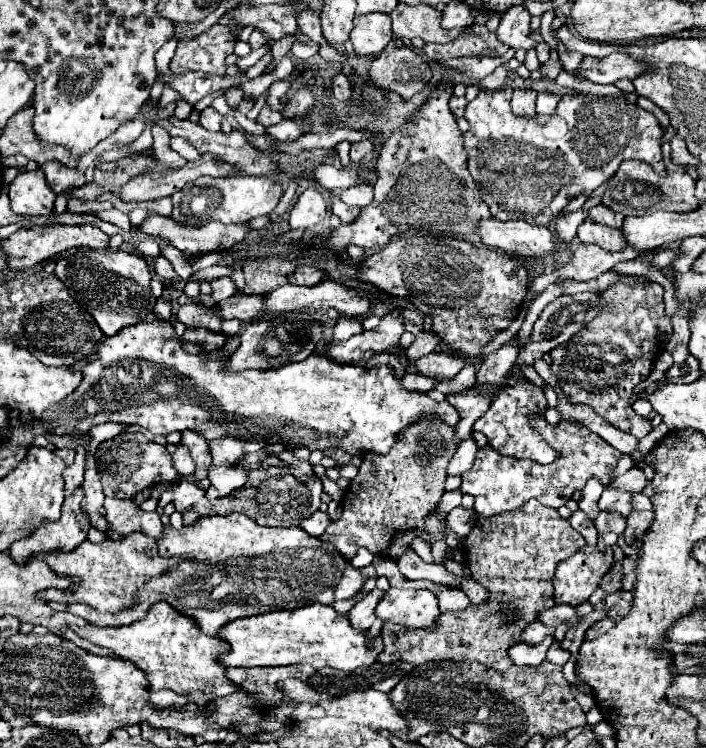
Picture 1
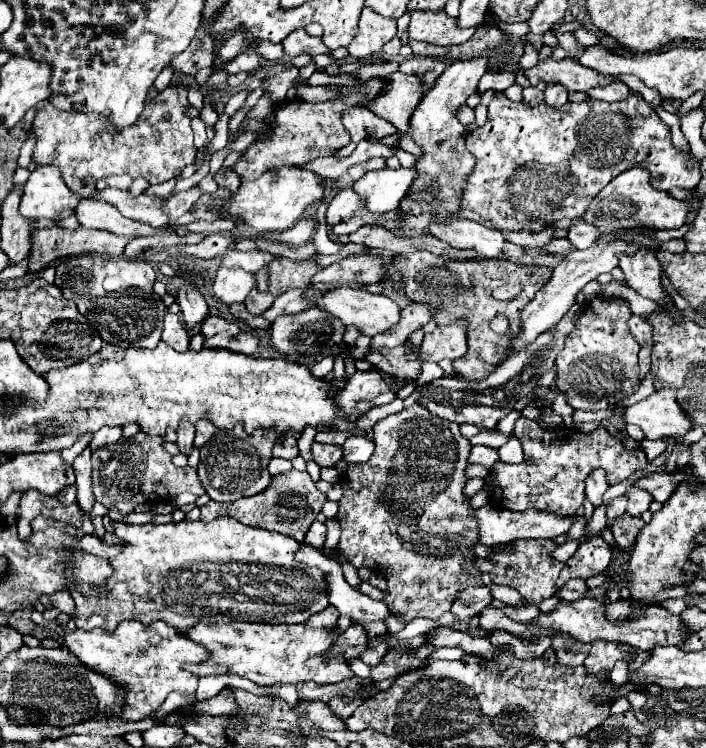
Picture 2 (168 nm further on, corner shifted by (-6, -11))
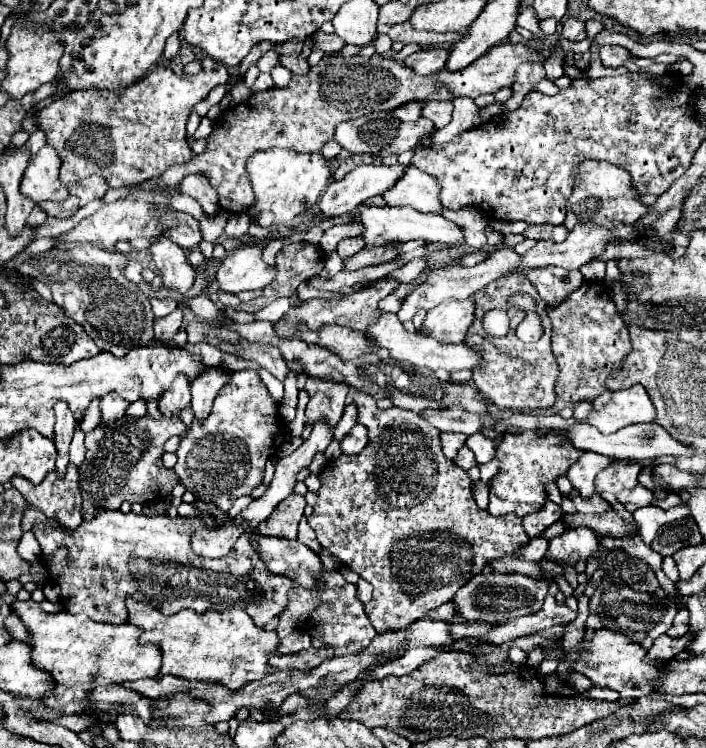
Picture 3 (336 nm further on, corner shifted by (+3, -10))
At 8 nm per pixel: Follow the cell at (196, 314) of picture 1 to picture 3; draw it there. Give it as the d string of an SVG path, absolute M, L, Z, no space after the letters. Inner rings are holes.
M161 238L159 242L149 246L149 252L153 254L153 262L161 272L163 286L167 290L173 290L179 294L185 294L187 290L191 290L195 282L195 270L187 262L187 254L183 252L181 246L177 246L169 238Z

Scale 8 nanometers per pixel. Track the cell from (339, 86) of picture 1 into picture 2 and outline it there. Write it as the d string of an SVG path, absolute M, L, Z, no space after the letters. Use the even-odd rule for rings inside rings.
M352 107L352 109L344 111L342 121L344 121L344 127L350 131L354 143L358 143L362 139L378 141L378 139L382 139L386 135L396 133L396 127L392 123L376 117L366 107Z

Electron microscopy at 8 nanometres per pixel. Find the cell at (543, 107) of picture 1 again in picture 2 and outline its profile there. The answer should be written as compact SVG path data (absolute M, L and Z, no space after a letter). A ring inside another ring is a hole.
M560 83L546 85L544 103L548 103L550 107L562 107L566 101L568 101L568 91L566 91L564 85L560 85Z

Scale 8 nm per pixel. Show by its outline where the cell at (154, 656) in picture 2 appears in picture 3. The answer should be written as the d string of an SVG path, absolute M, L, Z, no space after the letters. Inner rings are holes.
M15 600L11 608L21 616L31 632L29 644L33 646L33 664L53 674L57 688L45 694L43 703L60 716L83 715L91 706L93 684L121 684L139 678L157 678L161 668L161 652L155 644L139 644L139 626L131 624L101 624L87 618L87 614L49 614L33 600Z

